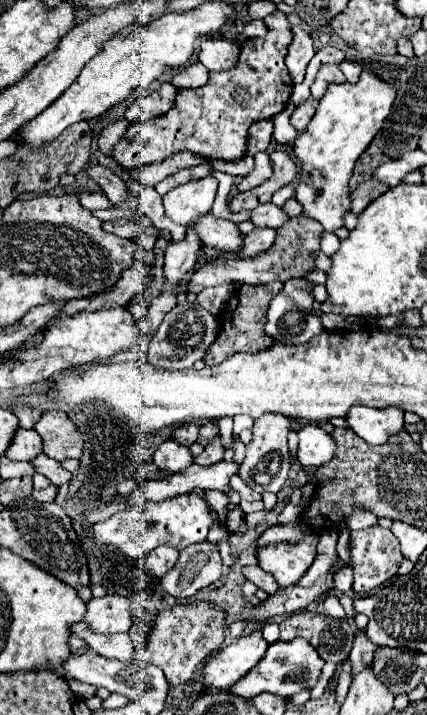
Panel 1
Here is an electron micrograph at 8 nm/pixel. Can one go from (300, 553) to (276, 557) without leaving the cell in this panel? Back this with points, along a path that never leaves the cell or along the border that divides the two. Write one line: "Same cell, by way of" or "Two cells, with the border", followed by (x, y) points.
Same cell, by way of (288, 556)

